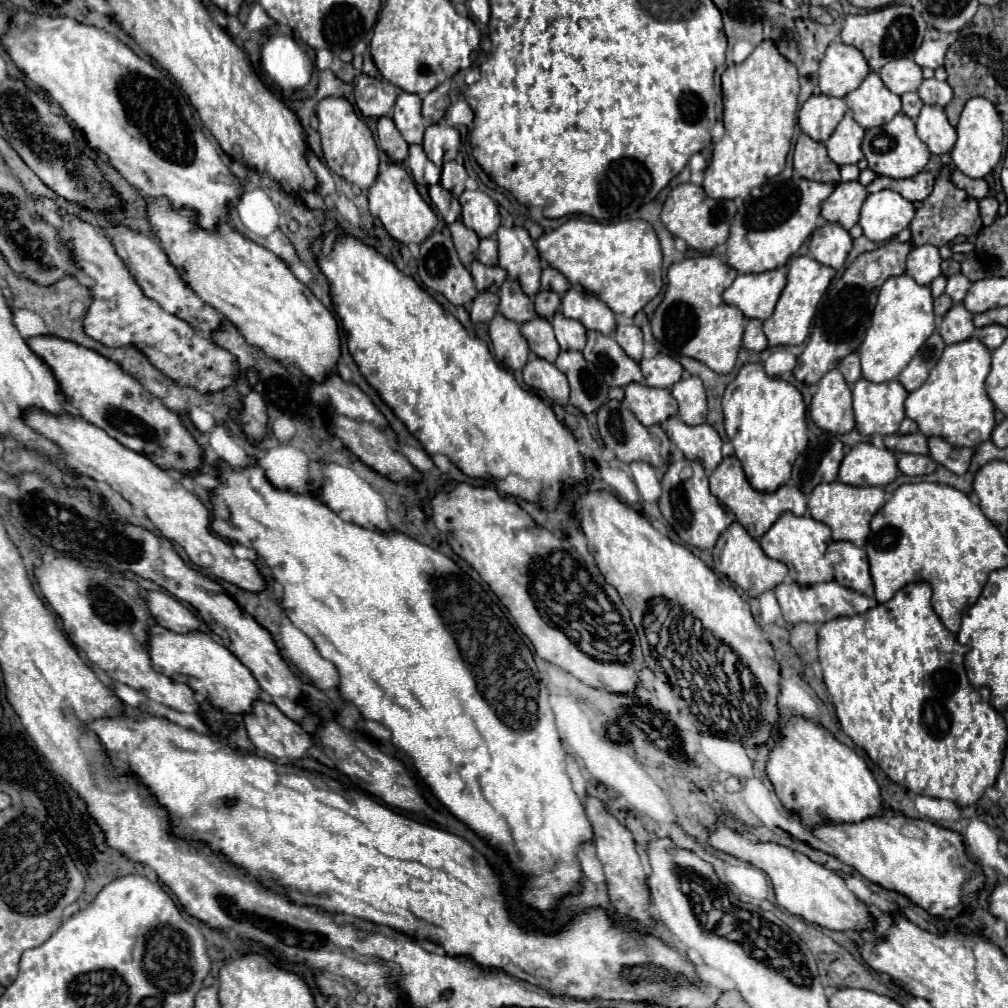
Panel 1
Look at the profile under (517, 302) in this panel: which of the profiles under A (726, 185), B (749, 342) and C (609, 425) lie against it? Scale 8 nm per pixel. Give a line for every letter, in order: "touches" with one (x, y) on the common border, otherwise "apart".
A: apart
B: apart
C: apart

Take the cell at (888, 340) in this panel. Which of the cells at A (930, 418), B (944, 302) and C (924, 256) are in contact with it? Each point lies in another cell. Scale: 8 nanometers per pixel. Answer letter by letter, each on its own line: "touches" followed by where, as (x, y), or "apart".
A: apart
B: touches (933, 311)
C: touches (916, 281)

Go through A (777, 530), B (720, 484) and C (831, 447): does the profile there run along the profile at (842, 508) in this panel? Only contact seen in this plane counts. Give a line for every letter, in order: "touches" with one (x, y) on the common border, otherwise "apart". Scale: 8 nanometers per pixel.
A: touches (823, 523)
B: touches (806, 505)
C: touches (820, 483)

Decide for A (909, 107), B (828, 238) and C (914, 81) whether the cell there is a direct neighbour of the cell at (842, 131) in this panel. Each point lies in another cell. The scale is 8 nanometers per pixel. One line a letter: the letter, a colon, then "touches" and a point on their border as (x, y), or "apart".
A: apart
B: apart
C: apart

